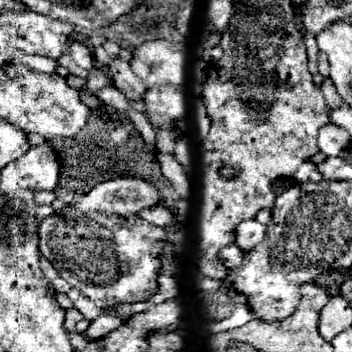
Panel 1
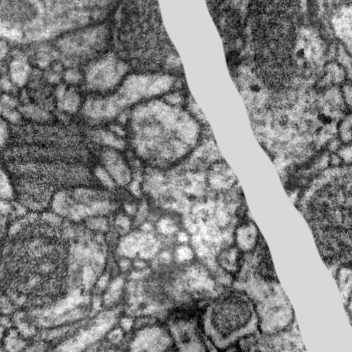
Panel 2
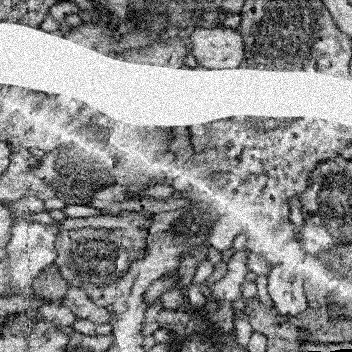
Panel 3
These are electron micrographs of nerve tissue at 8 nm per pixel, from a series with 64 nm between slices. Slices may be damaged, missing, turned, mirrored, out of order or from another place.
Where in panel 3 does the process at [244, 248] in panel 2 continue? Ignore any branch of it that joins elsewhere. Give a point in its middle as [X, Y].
[286, 281]

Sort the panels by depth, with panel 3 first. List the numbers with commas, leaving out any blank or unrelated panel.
3, 1, 2

